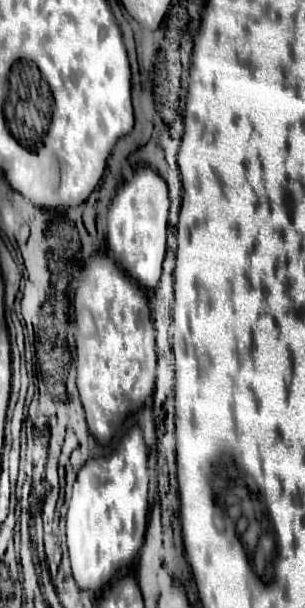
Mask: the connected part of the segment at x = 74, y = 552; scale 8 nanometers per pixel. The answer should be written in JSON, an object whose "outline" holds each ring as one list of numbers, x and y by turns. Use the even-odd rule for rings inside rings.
{"outline":[[134,426,110,458,86,462,72,486,66,536,72,576,80,590,98,592,140,552,148,514,148,468,142,430]]}

